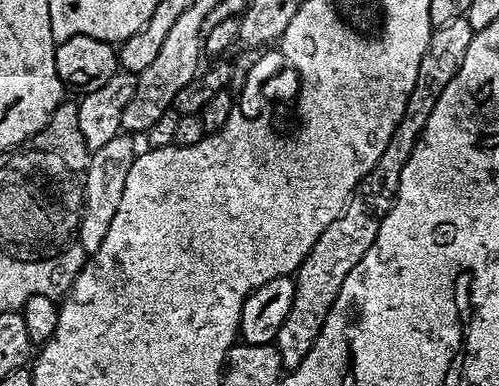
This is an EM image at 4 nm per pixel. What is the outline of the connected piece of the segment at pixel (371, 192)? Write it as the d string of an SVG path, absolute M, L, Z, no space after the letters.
M465 17L456 21L448 21L448 25L440 25L430 32L428 49L420 61L420 73L416 73L416 85L406 102L404 117L396 125L388 145L384 145L384 153L380 153L380 161L372 165L369 173L358 183L358 188L350 195L346 208L320 233L316 245L304 257L304 261L294 272L294 296L292 309L288 309L288 317L284 317L284 325L280 325L280 333L276 346L280 353L283 368L293 369L308 357L312 345L316 345L316 337L320 337L320 329L340 293L340 285L344 285L344 277L356 269L356 265L372 249L372 241L376 241L376 233L388 213L392 209L394 198L400 185L400 173L404 173L404 165L432 113L436 109L436 101L440 101L440 93L456 77L460 65L464 65L464 53L468 53L468 45L472 45L475 31L468 25Z

